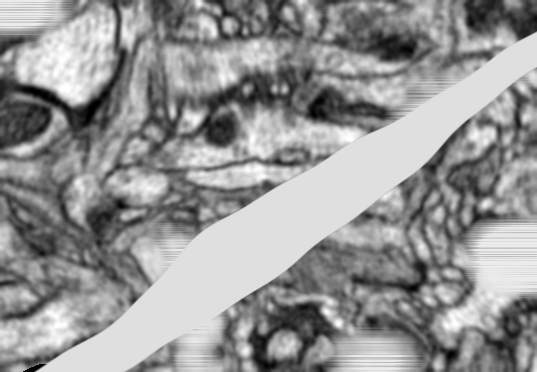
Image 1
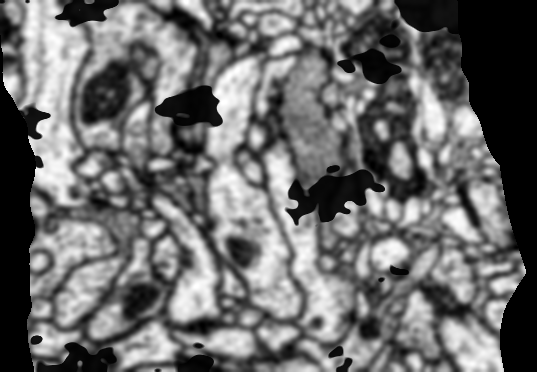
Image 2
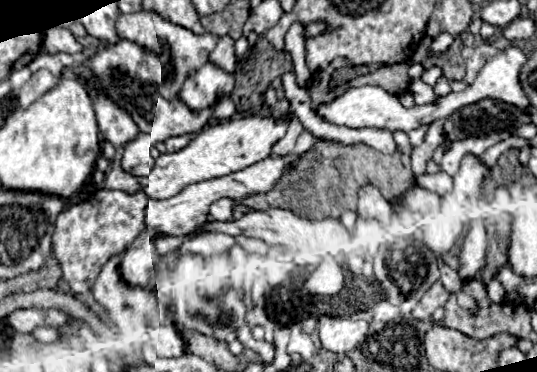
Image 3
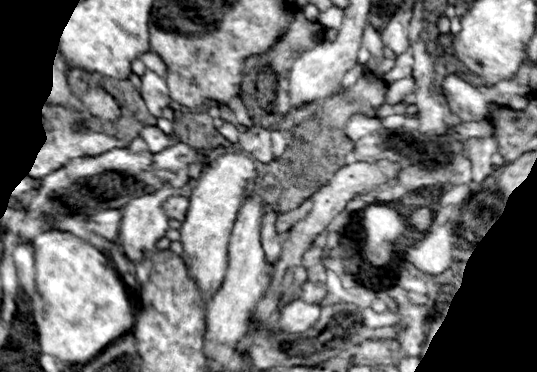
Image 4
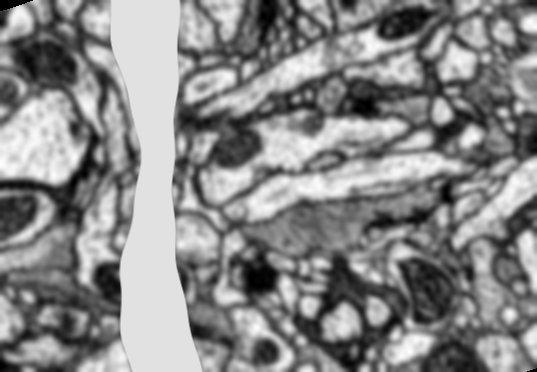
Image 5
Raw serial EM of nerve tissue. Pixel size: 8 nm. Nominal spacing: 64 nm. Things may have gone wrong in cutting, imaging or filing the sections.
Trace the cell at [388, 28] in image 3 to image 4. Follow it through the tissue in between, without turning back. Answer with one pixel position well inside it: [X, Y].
[228, 2]

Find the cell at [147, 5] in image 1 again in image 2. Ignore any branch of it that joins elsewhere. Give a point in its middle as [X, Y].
[152, 343]

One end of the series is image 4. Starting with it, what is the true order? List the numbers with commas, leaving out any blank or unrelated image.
4, 3, 2, 1, 5

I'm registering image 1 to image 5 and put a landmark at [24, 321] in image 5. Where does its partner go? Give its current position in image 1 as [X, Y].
[13, 234]

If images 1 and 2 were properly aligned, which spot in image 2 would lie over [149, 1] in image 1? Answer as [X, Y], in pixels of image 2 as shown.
[128, 328]

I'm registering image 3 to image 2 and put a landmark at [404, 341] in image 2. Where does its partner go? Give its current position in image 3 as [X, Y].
[112, 365]

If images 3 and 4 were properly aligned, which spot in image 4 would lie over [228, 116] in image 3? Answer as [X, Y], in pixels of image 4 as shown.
[203, 162]

